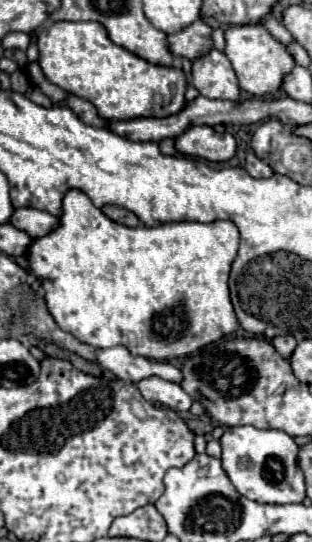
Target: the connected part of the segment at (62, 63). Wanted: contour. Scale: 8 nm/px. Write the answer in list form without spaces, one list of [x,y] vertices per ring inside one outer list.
[[[98,22],[46,24],[36,38],[44,76],[64,92],[92,102],[104,120],[132,120],[140,116],[164,118],[184,108],[186,76],[180,68],[154,66],[122,46],[116,46]]]

